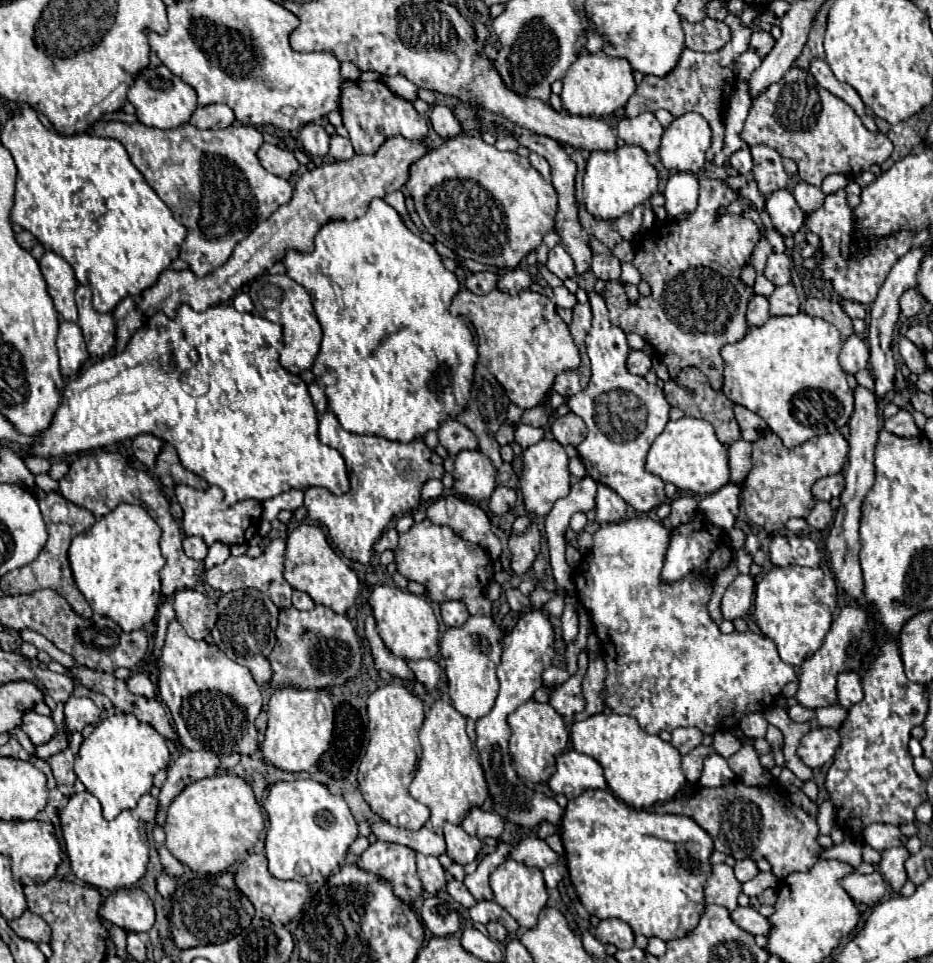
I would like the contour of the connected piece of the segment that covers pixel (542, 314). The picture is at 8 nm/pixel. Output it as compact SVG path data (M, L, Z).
M461 289L455 295L451 309L473 323L479 345L479 361L485 363L489 371L493 363L493 375L503 385L511 403L521 409L541 405L549 397L555 377L579 367L579 351L573 343L569 327L557 315L555 303L543 293L527 289L513 297L495 289L479 297Z

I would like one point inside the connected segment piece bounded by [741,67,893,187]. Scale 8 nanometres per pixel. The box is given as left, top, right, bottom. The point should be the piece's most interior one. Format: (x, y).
(797, 117)

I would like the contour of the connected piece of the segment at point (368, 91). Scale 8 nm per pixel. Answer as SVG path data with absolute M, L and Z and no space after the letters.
M345 81L341 87L341 115L349 131L349 139L357 153L371 155L387 137L403 135L411 141L423 141L427 135L427 121L413 109L413 105L387 89L383 81Z

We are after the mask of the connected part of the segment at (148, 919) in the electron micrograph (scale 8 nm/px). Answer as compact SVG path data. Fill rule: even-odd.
M139 887L111 893L99 909L99 915L127 933L149 931L155 923L155 909L149 895Z

